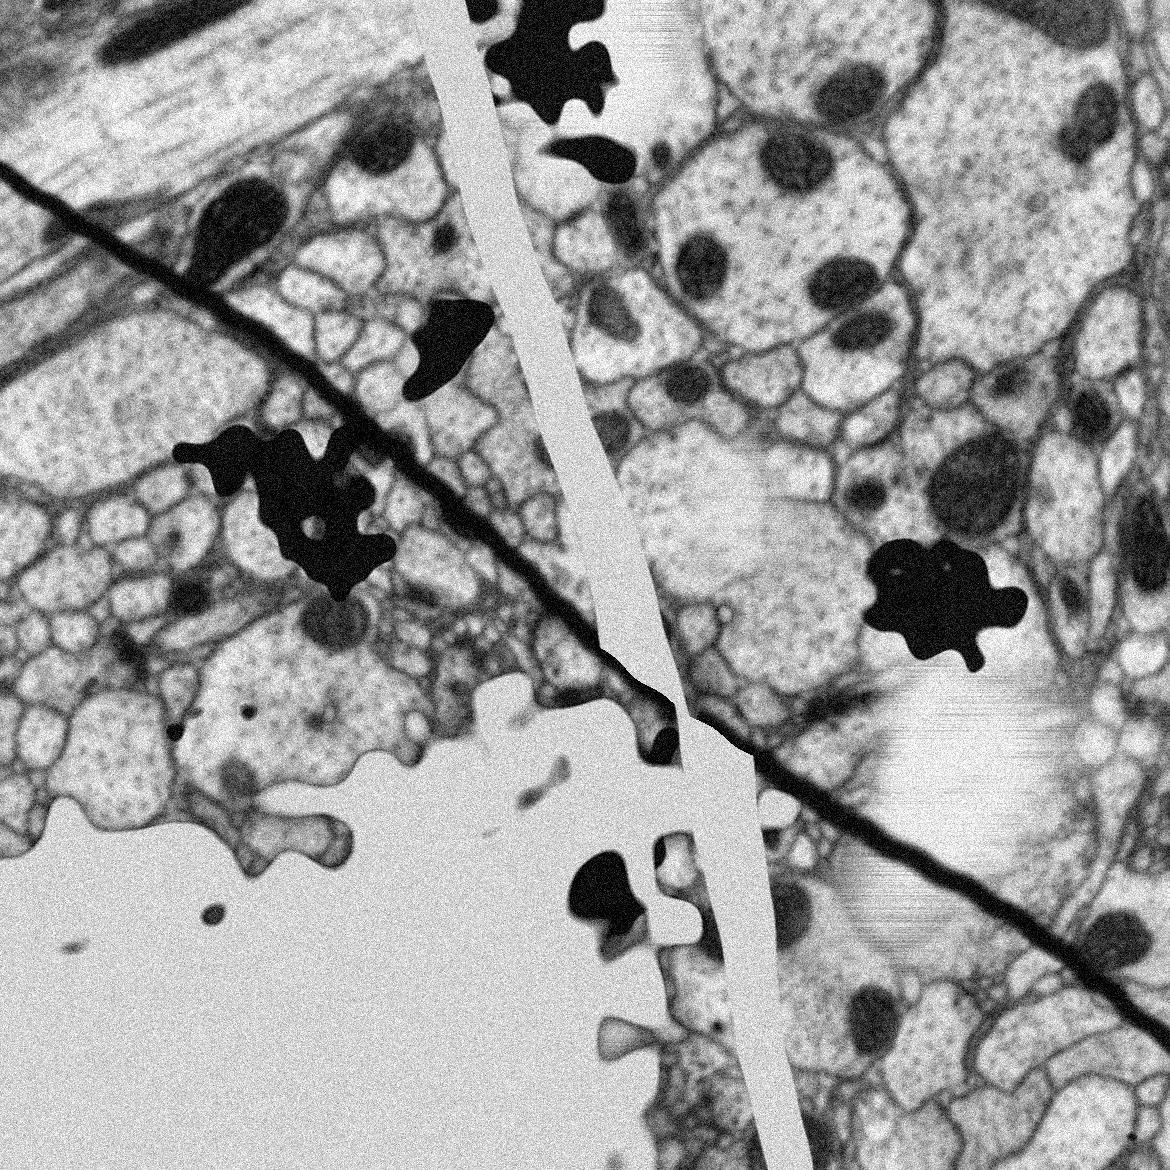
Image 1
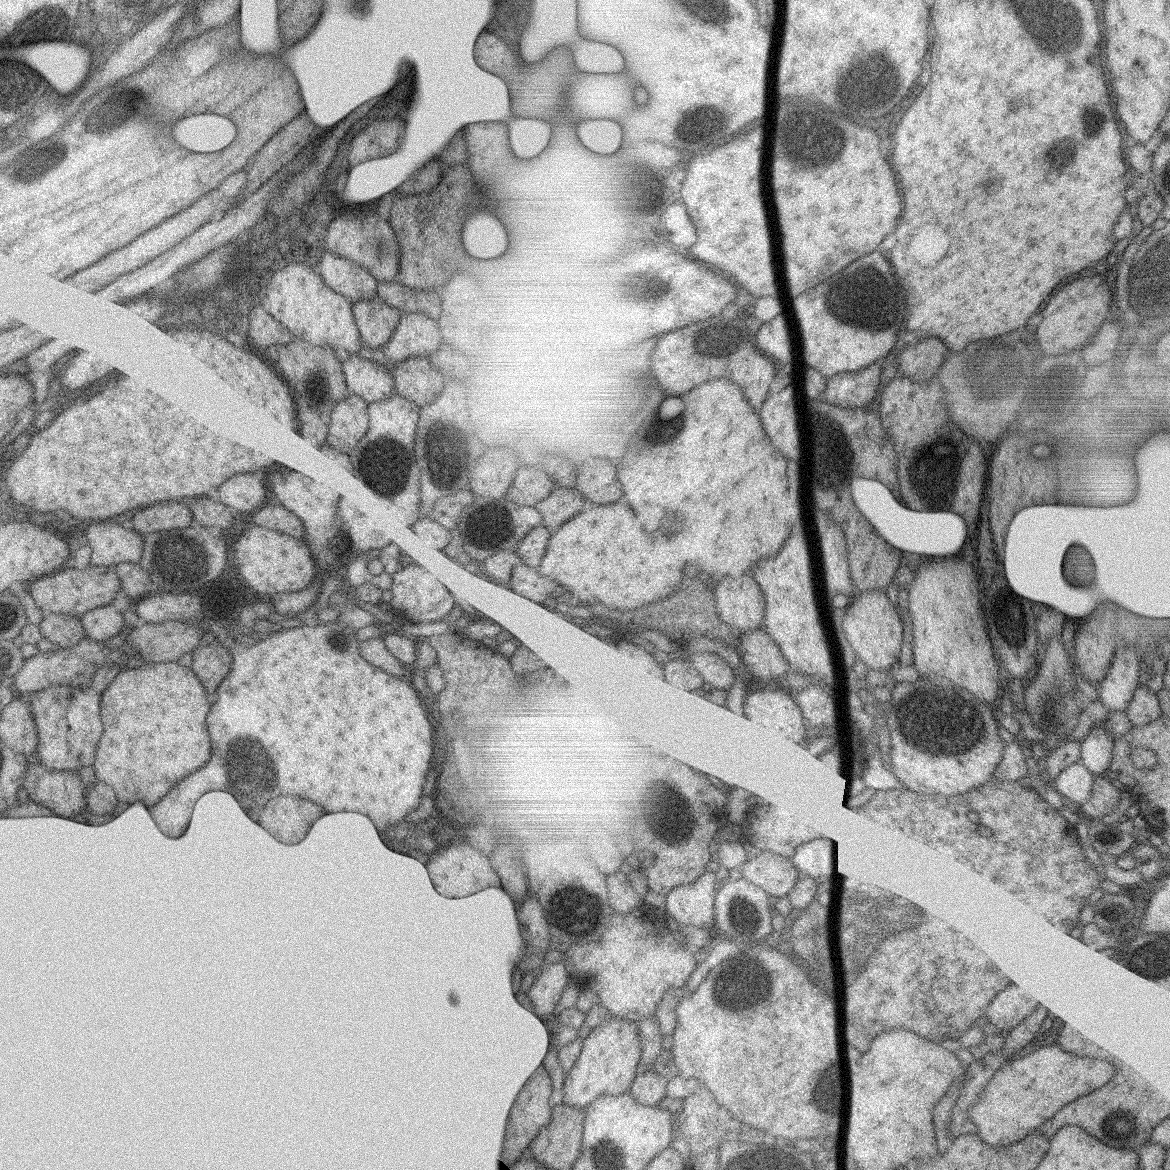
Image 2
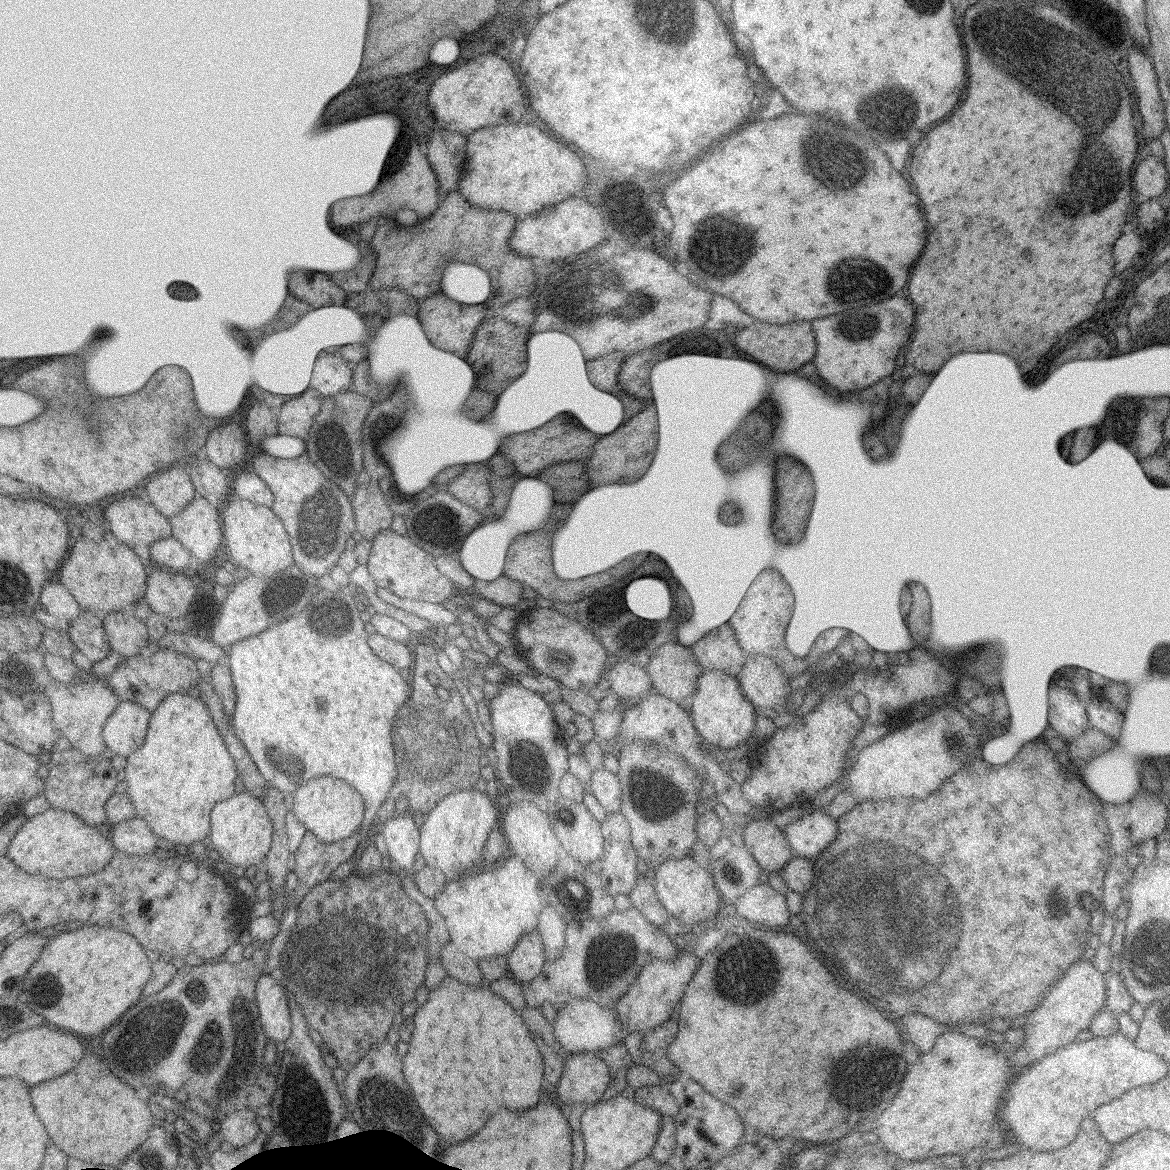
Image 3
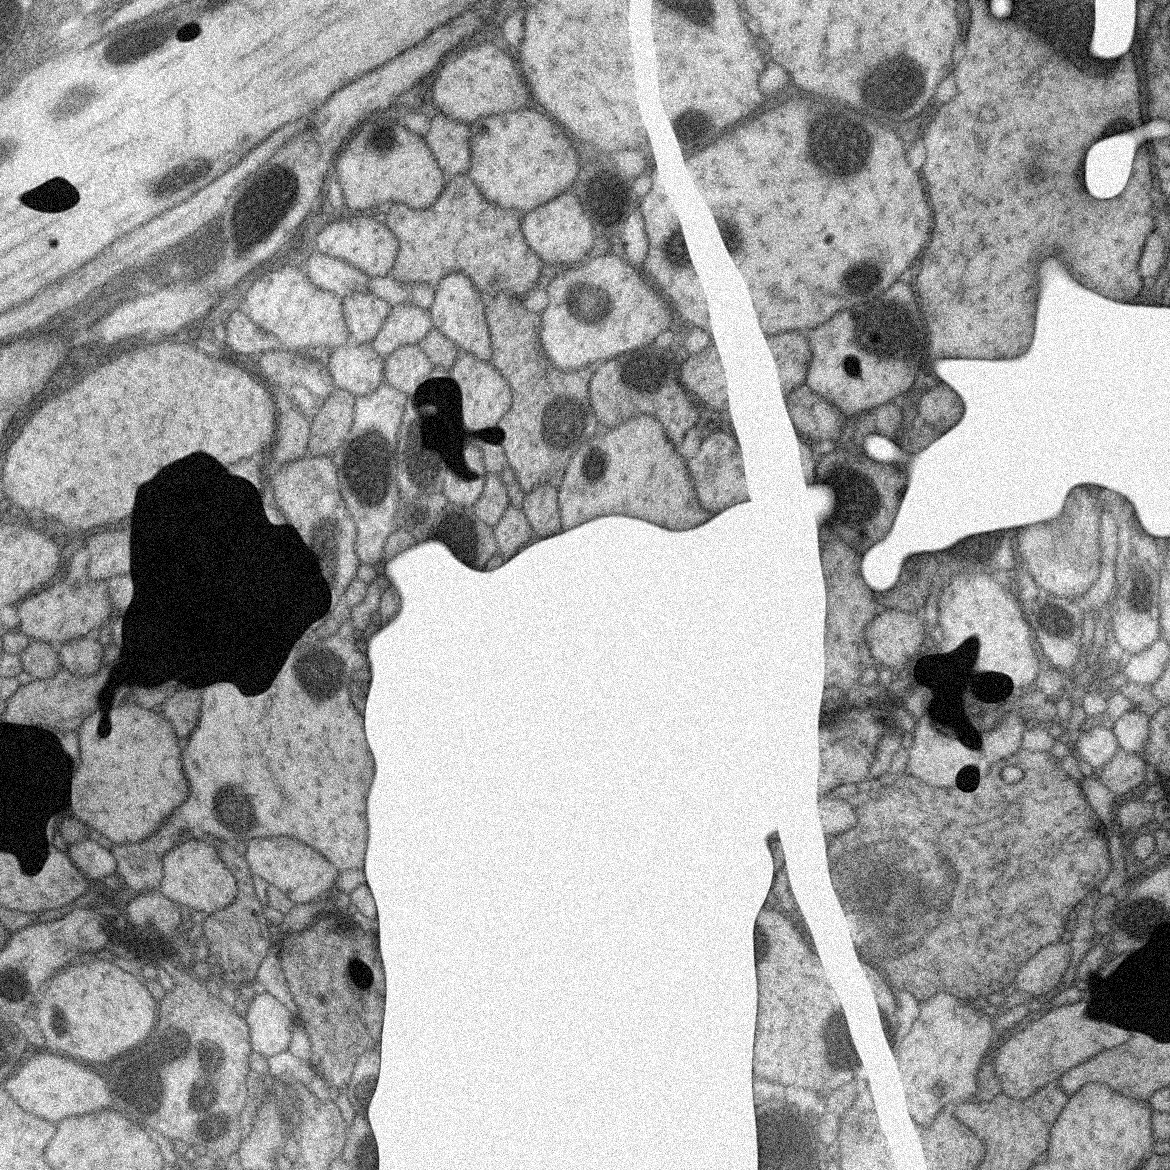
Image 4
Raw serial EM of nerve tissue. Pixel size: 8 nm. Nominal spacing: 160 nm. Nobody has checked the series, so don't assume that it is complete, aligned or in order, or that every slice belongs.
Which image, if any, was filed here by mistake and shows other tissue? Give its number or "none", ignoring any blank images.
none

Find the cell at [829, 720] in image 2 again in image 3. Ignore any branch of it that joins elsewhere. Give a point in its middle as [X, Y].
[764, 685]

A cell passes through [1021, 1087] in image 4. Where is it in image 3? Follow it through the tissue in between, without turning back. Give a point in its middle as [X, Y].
[1044, 1106]

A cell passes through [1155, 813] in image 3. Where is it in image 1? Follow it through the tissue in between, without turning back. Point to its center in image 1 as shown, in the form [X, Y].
[1118, 784]

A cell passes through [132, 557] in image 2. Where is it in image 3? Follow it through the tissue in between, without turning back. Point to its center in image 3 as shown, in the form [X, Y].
[135, 521]

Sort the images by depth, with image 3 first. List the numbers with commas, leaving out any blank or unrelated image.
3, 1, 4, 2

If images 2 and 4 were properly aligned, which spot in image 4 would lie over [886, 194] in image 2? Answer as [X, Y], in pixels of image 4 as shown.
[911, 208]

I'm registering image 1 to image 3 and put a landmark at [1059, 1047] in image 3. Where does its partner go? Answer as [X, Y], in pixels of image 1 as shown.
[1013, 998]

